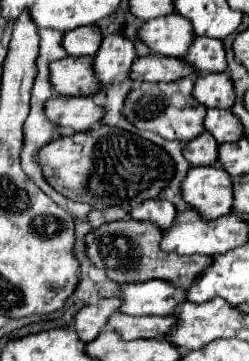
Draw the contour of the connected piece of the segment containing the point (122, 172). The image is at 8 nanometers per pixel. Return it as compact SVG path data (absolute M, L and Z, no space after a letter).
M98 125L88 131L80 131L70 137L58 137L40 147L38 151L38 165L42 169L44 179L64 197L80 203L88 203L92 207L130 207L136 205L144 199L156 199L160 191L164 189L164 183L168 183L174 175L174 163L170 155L166 155L160 147L154 143L142 139L140 135L128 133L118 127L108 127L108 125Z

